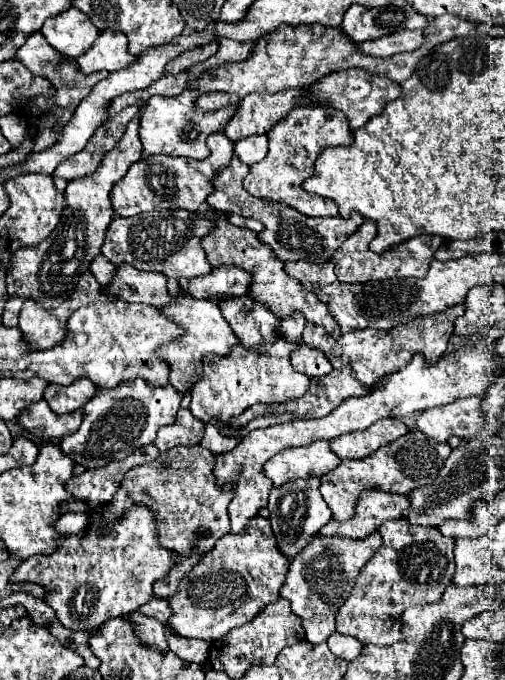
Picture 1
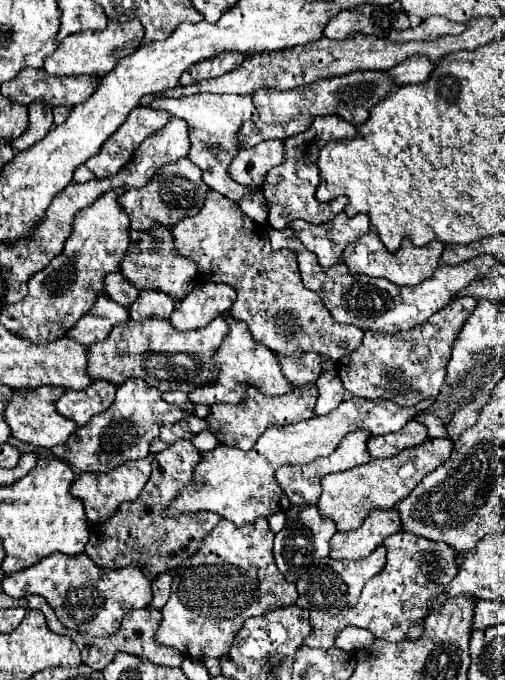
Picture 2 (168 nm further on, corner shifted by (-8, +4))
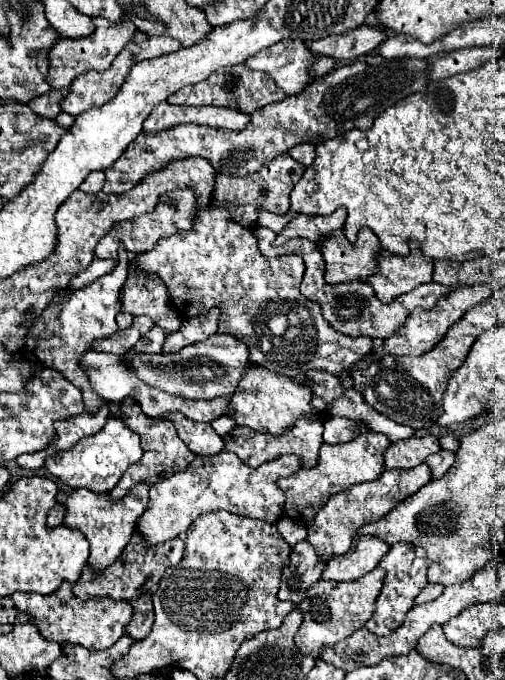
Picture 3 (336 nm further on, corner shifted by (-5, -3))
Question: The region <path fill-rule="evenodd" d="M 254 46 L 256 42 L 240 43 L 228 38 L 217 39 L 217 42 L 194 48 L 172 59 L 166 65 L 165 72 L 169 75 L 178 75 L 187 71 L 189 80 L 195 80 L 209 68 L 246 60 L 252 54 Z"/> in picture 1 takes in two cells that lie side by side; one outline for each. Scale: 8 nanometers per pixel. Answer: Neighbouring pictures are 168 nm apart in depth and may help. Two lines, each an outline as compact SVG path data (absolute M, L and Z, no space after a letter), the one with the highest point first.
M228 38L217 39L217 43L219 43L219 48L216 55L187 70L190 81L198 79L198 76L205 74L205 71L209 68L246 60L252 54L254 46L256 46L256 42L240 43Z
M214 42L182 53L182 55L179 55L176 59L172 59L166 65L165 72L169 73L169 75L178 75L180 72L187 71L199 63L203 63L203 61L206 61L206 59L213 55L216 55L218 48L219 43Z

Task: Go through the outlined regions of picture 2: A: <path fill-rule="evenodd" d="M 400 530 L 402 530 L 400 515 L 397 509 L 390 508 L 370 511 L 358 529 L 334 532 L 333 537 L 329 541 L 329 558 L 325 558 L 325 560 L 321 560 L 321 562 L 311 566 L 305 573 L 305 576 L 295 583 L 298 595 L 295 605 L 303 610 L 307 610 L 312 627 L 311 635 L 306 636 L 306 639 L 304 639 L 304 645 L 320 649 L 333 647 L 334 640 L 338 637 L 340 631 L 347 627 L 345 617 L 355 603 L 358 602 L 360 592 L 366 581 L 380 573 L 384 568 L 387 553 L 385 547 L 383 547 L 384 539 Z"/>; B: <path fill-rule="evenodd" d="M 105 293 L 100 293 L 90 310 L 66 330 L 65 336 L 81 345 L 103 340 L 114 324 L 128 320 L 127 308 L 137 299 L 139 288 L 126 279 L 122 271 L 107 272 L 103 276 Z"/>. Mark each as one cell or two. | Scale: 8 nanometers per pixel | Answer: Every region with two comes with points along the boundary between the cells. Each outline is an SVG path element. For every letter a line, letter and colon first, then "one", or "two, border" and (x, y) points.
A: two, border (382, 545), (379, 544), (362, 558), (329, 558)
B: two, border (105, 292), (116, 300), (127, 307)

